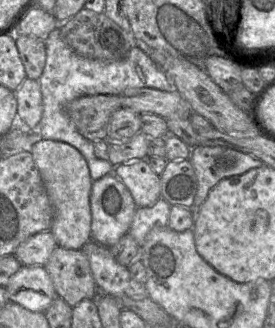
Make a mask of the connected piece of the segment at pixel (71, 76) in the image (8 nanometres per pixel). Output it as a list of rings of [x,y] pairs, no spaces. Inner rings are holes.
[[[59,25],[44,40],[46,61],[39,78],[42,94],[42,117],[35,133],[41,133],[43,139],[67,143],[76,148],[85,158],[93,181],[111,174],[114,166],[108,161],[99,159],[94,154],[93,142],[82,136],[74,122],[65,111],[65,104],[88,95],[121,95],[129,88],[153,88],[162,91],[175,90],[165,72],[139,47],[130,49],[127,56],[114,62],[87,58],[77,54],[62,39]]]

